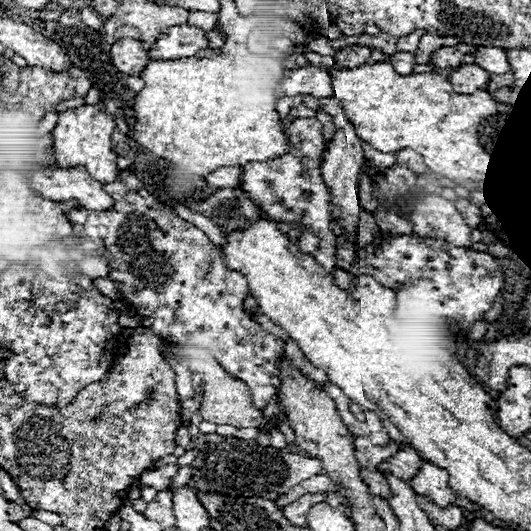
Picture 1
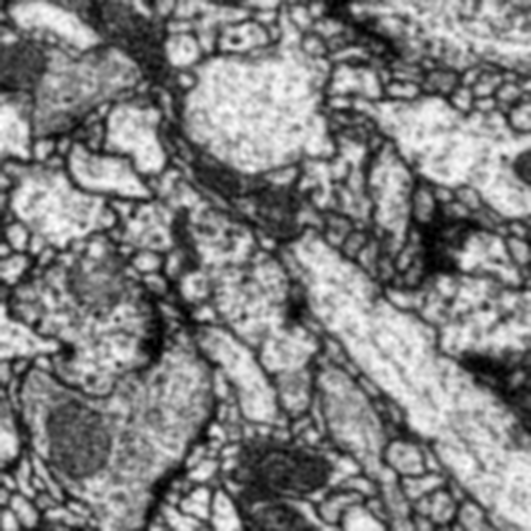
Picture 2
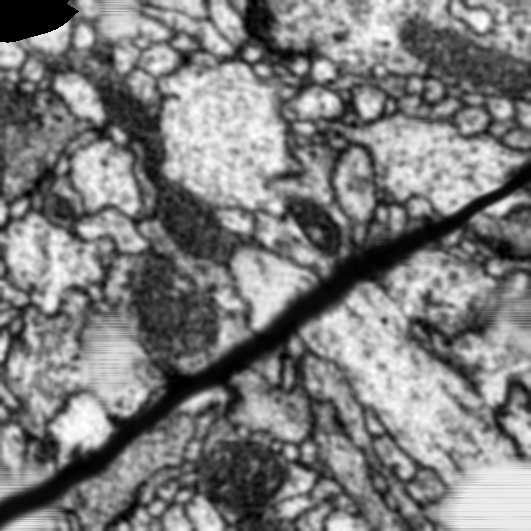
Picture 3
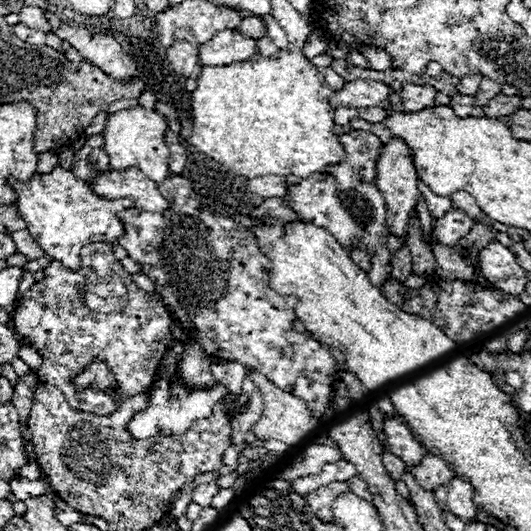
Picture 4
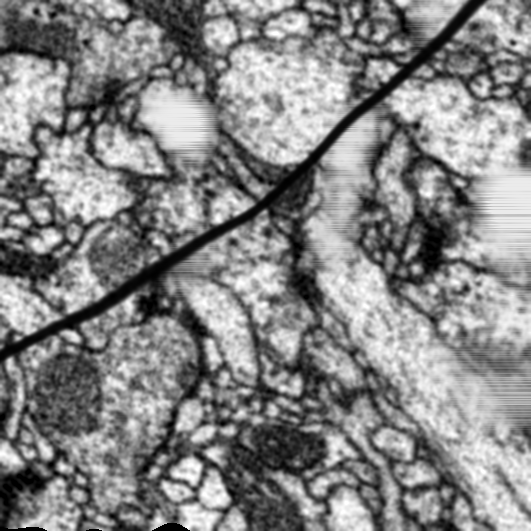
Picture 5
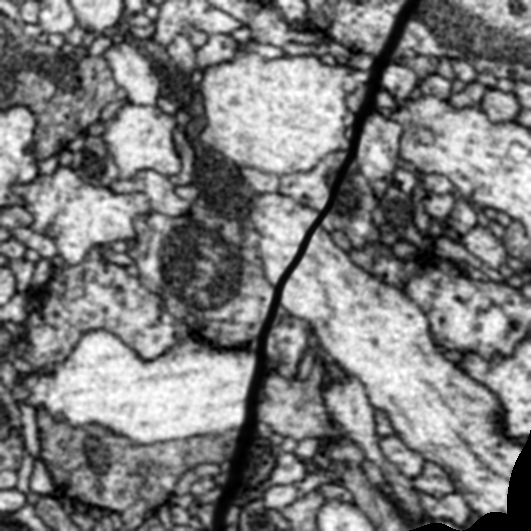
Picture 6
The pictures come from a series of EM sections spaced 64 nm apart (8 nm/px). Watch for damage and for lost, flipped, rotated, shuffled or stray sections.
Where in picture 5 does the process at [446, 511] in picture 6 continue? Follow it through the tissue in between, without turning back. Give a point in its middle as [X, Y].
[462, 519]

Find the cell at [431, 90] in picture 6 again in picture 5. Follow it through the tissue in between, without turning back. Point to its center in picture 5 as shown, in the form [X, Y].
[482, 87]

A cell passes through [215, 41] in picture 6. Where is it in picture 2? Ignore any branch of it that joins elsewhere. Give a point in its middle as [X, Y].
[239, 39]

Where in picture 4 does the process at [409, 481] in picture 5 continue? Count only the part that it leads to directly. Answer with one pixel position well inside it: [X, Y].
[396, 466]

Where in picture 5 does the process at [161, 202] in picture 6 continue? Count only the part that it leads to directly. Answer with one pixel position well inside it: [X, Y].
[117, 147]

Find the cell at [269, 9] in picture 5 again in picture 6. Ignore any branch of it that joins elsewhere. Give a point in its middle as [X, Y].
[190, 9]

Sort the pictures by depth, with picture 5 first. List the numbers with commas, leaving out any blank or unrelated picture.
5, 2, 1, 4, 3, 6

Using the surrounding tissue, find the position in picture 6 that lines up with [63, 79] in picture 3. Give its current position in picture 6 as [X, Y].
[109, 45]

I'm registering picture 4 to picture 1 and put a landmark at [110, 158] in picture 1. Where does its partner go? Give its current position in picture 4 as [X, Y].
[161, 158]

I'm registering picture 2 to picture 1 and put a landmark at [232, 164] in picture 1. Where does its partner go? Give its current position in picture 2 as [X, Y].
[280, 163]

